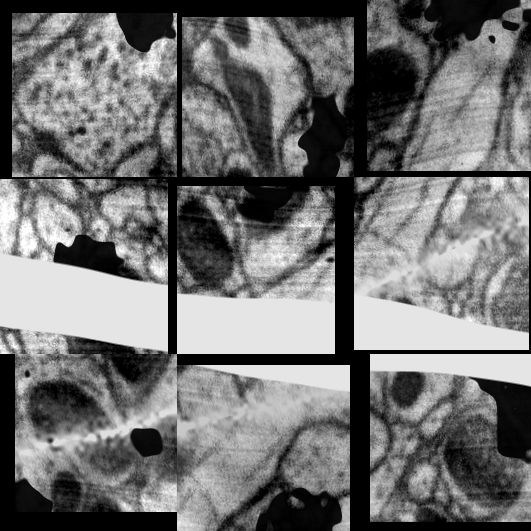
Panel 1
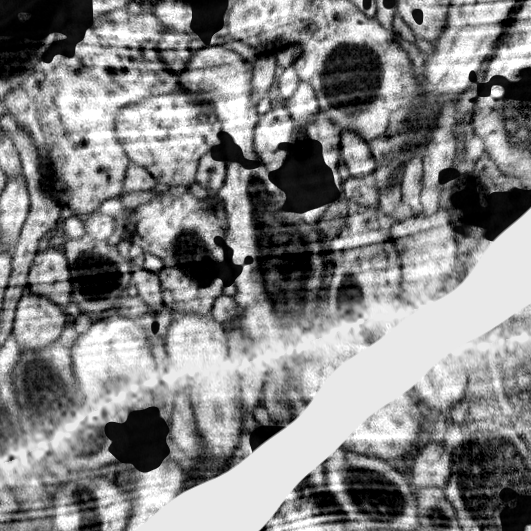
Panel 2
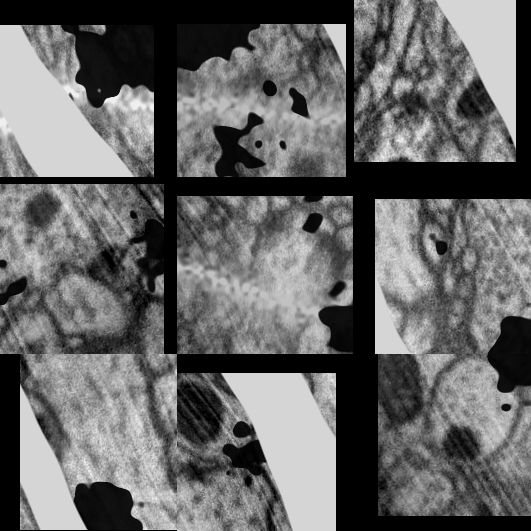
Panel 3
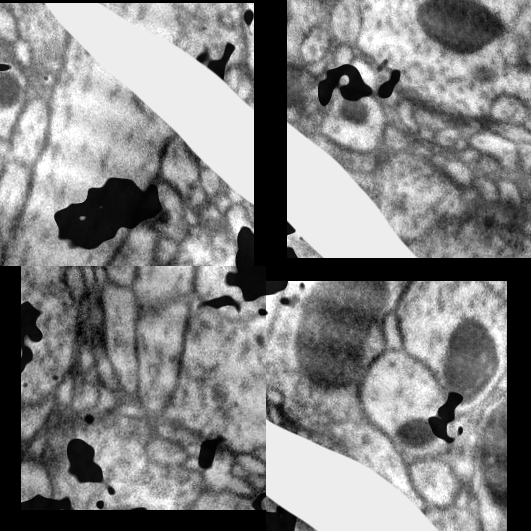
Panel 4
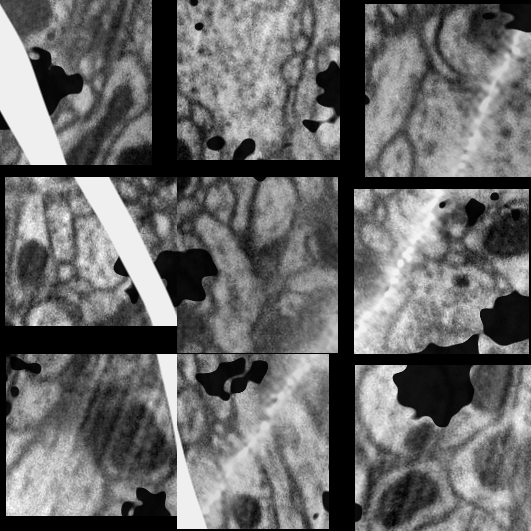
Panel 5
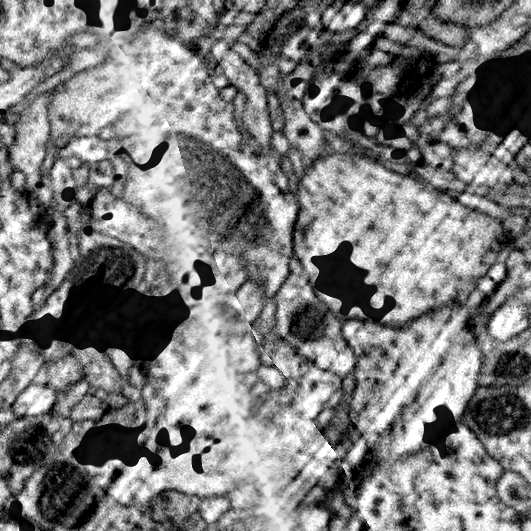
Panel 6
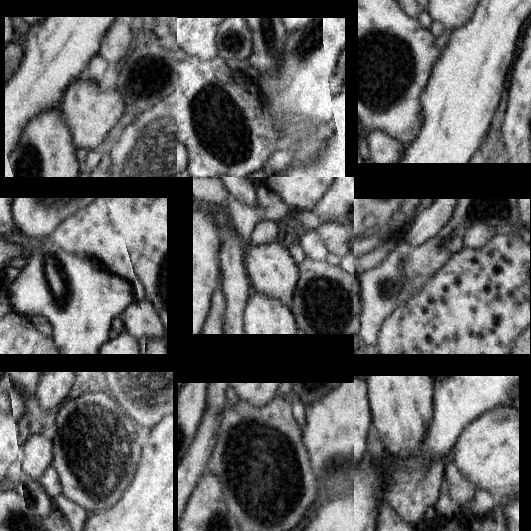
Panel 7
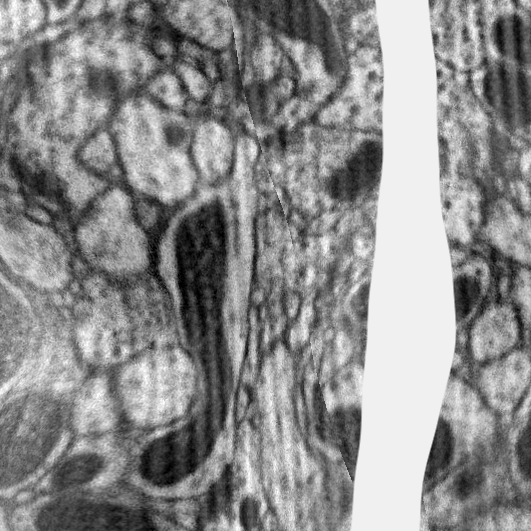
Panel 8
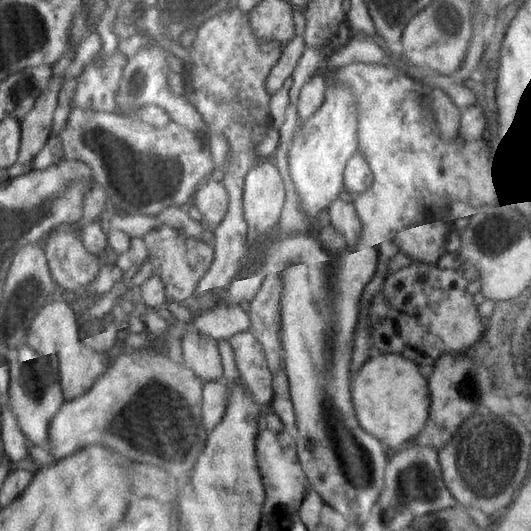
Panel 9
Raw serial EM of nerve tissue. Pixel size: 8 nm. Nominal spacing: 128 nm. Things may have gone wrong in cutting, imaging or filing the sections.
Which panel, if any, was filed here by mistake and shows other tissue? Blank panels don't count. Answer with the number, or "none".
6

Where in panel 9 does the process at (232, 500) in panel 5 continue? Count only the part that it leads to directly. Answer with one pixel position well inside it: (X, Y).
(285, 484)

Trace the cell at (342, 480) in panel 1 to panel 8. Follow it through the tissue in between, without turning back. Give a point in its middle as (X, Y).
(159, 385)

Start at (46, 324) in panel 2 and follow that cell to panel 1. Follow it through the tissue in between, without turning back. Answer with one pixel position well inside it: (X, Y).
(47, 350)

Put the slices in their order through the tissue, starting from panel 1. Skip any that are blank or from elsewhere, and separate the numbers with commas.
1, 7, 2, 8, 9, 5, 3, 4

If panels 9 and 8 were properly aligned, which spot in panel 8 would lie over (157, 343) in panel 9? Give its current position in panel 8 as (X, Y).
(349, 366)

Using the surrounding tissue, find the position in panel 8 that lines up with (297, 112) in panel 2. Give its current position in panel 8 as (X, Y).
(173, 111)

